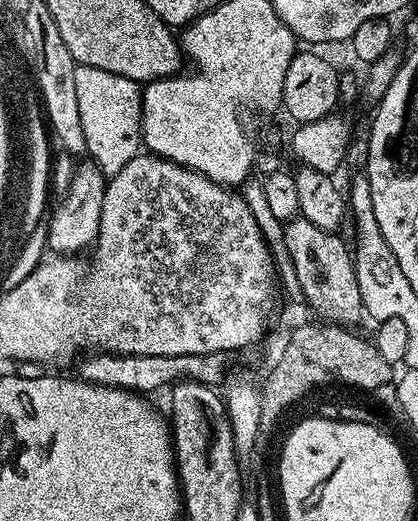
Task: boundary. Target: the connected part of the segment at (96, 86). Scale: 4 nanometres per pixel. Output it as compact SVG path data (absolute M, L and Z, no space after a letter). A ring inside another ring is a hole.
M82 64L74 70L74 95L78 98L82 134L86 134L87 155L105 178L111 178L118 174L118 170L122 170L122 166L126 166L126 162L134 159L142 148L141 85L130 78Z

